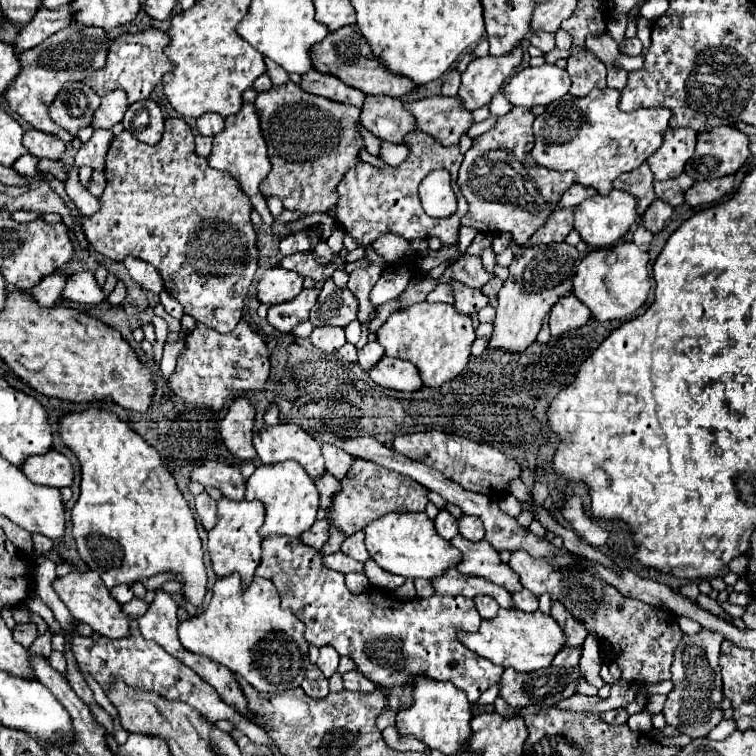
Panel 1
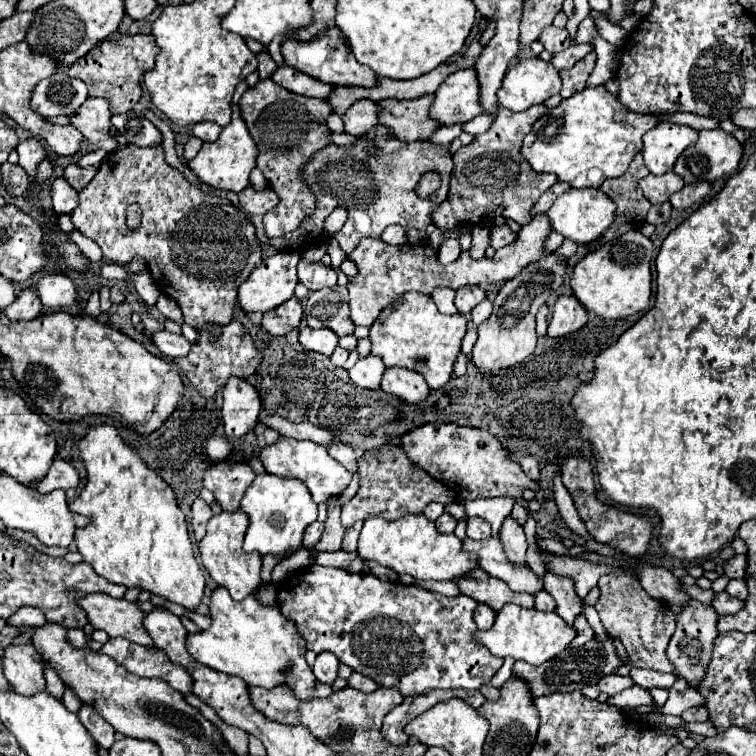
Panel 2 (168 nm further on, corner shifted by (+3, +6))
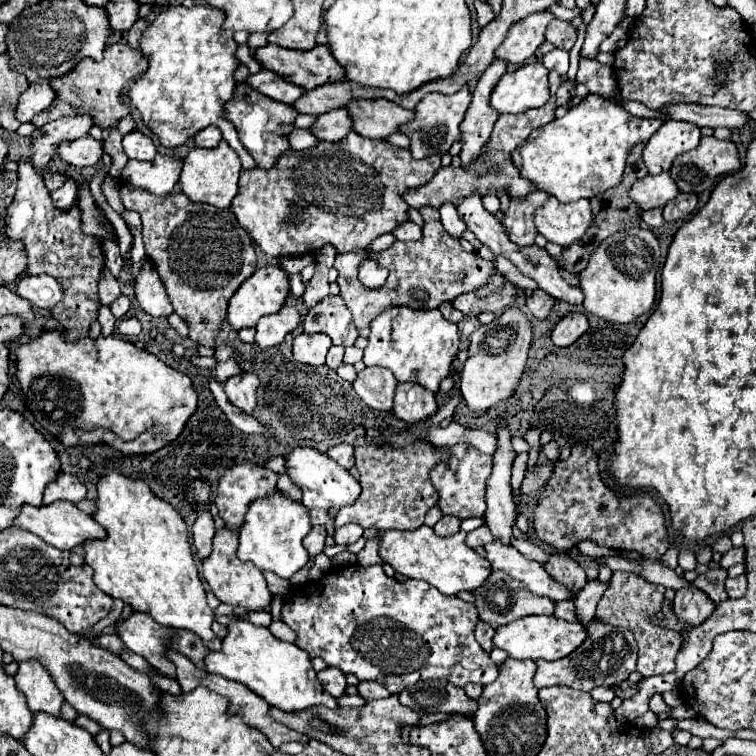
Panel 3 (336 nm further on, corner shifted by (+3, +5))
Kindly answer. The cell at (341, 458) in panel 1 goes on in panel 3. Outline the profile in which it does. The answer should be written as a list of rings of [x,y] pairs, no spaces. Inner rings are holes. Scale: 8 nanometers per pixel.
[[[340,443],[328,449],[328,457],[334,459],[338,465],[342,465],[344,469],[350,469],[354,465],[354,447],[348,443]]]

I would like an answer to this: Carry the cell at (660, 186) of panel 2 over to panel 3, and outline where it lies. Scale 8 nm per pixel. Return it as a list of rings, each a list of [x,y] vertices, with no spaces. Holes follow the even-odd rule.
[[[668,173],[646,175],[644,179],[636,181],[628,193],[628,197],[642,211],[648,211],[652,207],[664,207],[676,195],[678,195],[676,183],[668,177]]]

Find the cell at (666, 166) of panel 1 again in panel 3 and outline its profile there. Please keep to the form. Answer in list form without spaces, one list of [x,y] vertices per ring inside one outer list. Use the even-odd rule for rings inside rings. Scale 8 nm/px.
[[[664,121],[644,147],[644,163],[650,175],[668,171],[672,161],[700,143],[700,127],[686,121]]]

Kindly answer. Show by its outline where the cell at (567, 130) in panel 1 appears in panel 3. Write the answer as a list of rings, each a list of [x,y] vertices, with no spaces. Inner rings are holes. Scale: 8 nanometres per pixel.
[[[588,95],[562,119],[554,119],[532,131],[518,151],[512,151],[512,163],[520,171],[520,177],[528,179],[536,191],[544,191],[560,203],[592,199],[620,183],[632,145],[648,141],[663,122],[662,119],[632,117],[602,95]]]

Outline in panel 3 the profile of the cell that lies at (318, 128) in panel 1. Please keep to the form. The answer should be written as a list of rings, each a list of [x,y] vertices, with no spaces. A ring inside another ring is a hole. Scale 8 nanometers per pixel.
[[[240,83],[236,85],[234,97],[224,105],[224,119],[228,119],[236,131],[238,137],[242,141],[242,145],[248,149],[248,153],[254,157],[258,167],[270,169],[276,159],[288,151],[288,135],[294,129],[294,119],[296,119],[296,111],[290,105],[284,105],[280,101],[272,101],[270,97],[264,97],[262,93],[256,93],[252,87]]]

